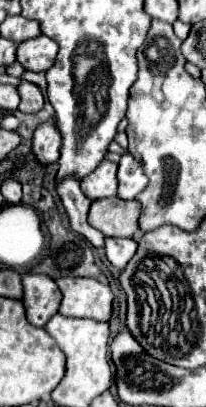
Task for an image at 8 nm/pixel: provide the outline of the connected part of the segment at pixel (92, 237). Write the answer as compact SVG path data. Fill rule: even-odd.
M65 179L65 183L57 183L57 193L59 193L63 207L65 207L65 213L71 221L71 229L77 231L79 235L83 235L93 247L97 247L97 249L103 247L105 235L101 231L93 229L87 221L91 199L85 197L79 183L75 179Z

